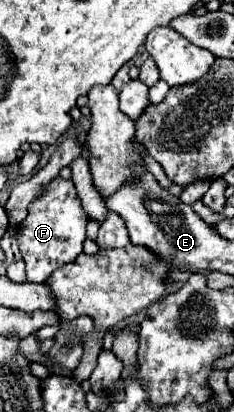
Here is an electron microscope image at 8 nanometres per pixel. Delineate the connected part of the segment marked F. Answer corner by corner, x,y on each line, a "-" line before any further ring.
57,177
47,187
45,195
29,205
29,215
17,229
19,249
27,265
27,279
31,283
45,283
55,269
63,267
65,263
71,263
83,251
81,245
85,241
87,223
89,223
89,215
81,205
73,181
65,181

